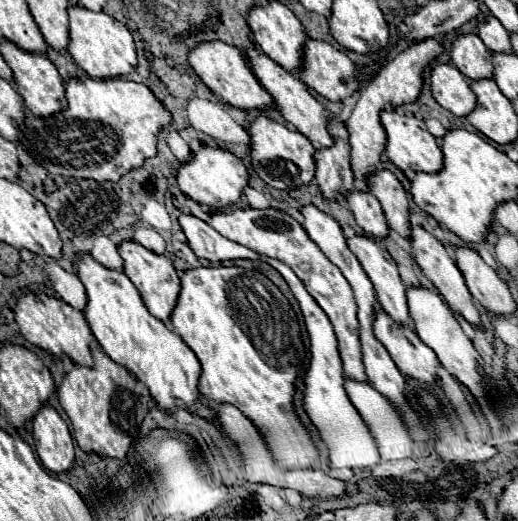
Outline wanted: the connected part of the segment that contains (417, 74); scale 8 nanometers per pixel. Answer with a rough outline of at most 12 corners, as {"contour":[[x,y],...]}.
{"contour":[[443,38],[411,42],[359,90],[347,122],[363,188],[387,144],[383,106],[417,102]]}

